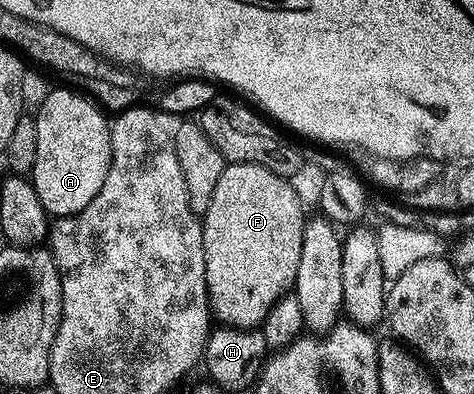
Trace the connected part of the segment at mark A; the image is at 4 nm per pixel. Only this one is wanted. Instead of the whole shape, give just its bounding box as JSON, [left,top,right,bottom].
[31,87,110,217]

